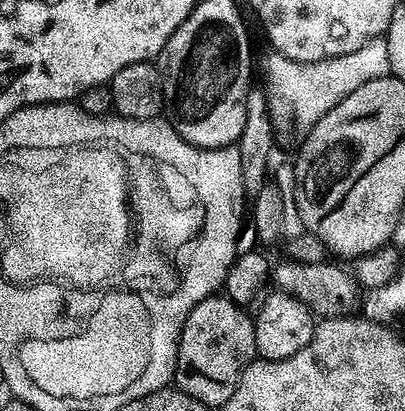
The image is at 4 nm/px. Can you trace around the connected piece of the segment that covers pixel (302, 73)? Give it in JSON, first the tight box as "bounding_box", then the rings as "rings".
{"bounding_box":[266,36,389,134],"rings":[[[375,36],[366,46],[358,46],[350,54],[338,54],[338,58],[326,58],[322,62],[294,62],[279,54],[272,54],[268,60],[268,84],[266,95],[268,109],[272,111],[273,121],[288,124],[292,116],[296,119],[296,128],[300,134],[307,134],[312,127],[342,98],[350,98],[358,86],[366,86],[366,82],[374,82],[378,78],[389,75],[389,51],[386,50],[384,36]]]}

